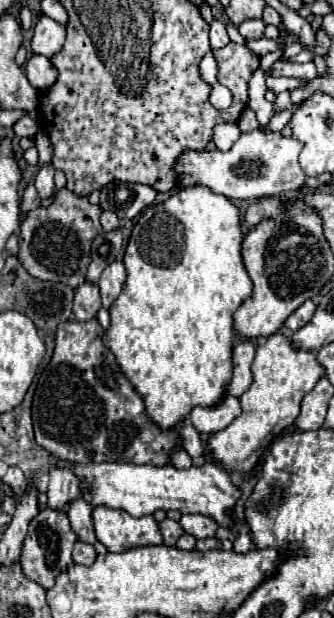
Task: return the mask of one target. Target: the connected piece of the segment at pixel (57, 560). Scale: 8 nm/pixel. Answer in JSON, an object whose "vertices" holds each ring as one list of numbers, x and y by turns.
{"vertices":[[44,508,42,512,38,512,28,526,28,534,20,554,20,566,24,576,40,584,42,588,50,590,56,582,56,576,62,574,72,564,74,542,76,542,76,534,72,532,66,514,60,516,60,512,52,512,52,508]]}

